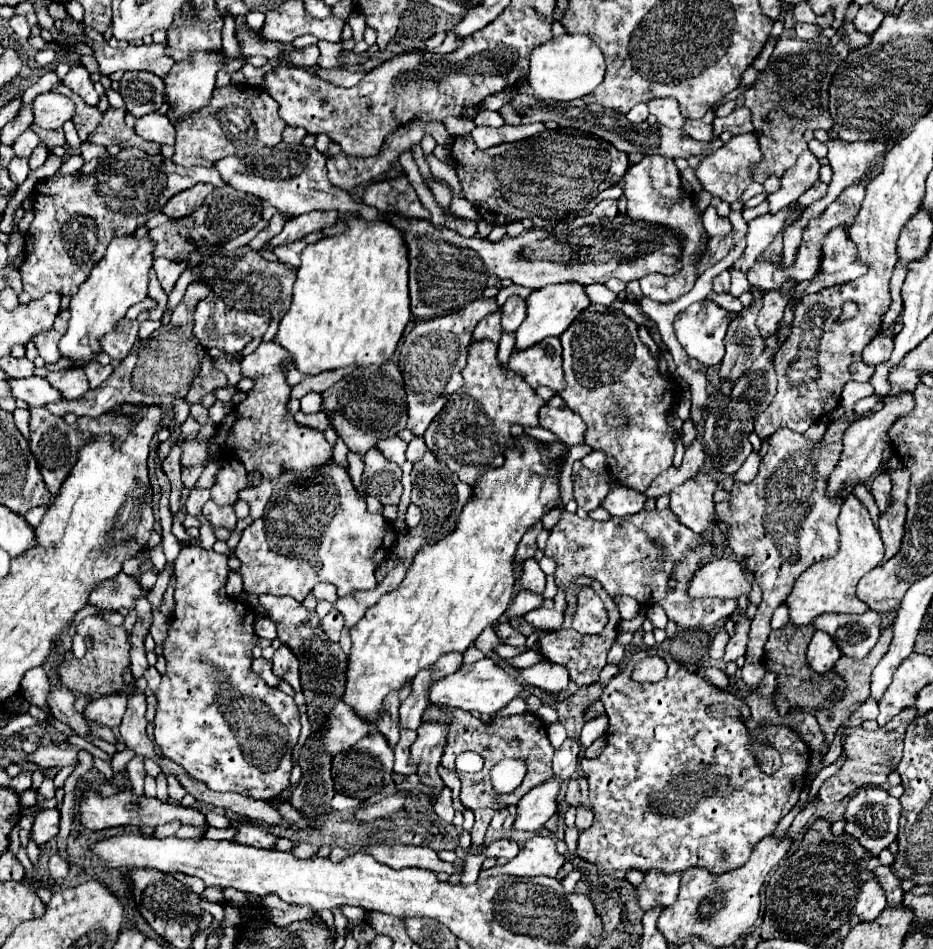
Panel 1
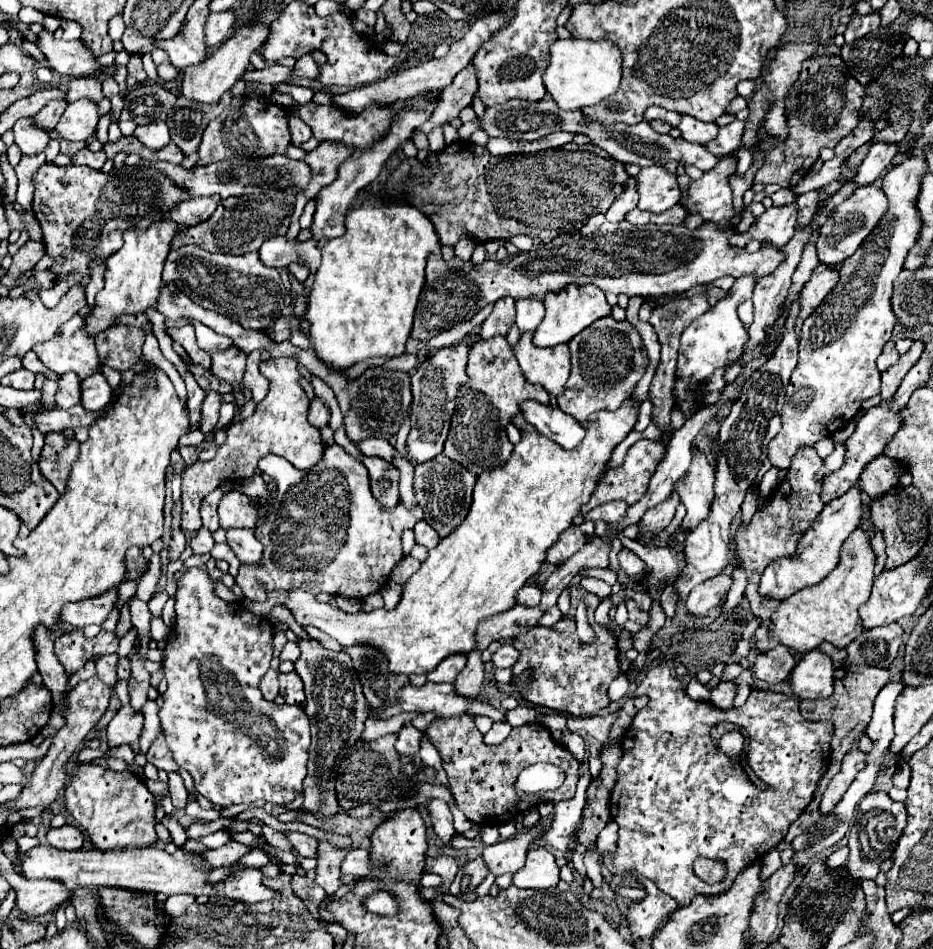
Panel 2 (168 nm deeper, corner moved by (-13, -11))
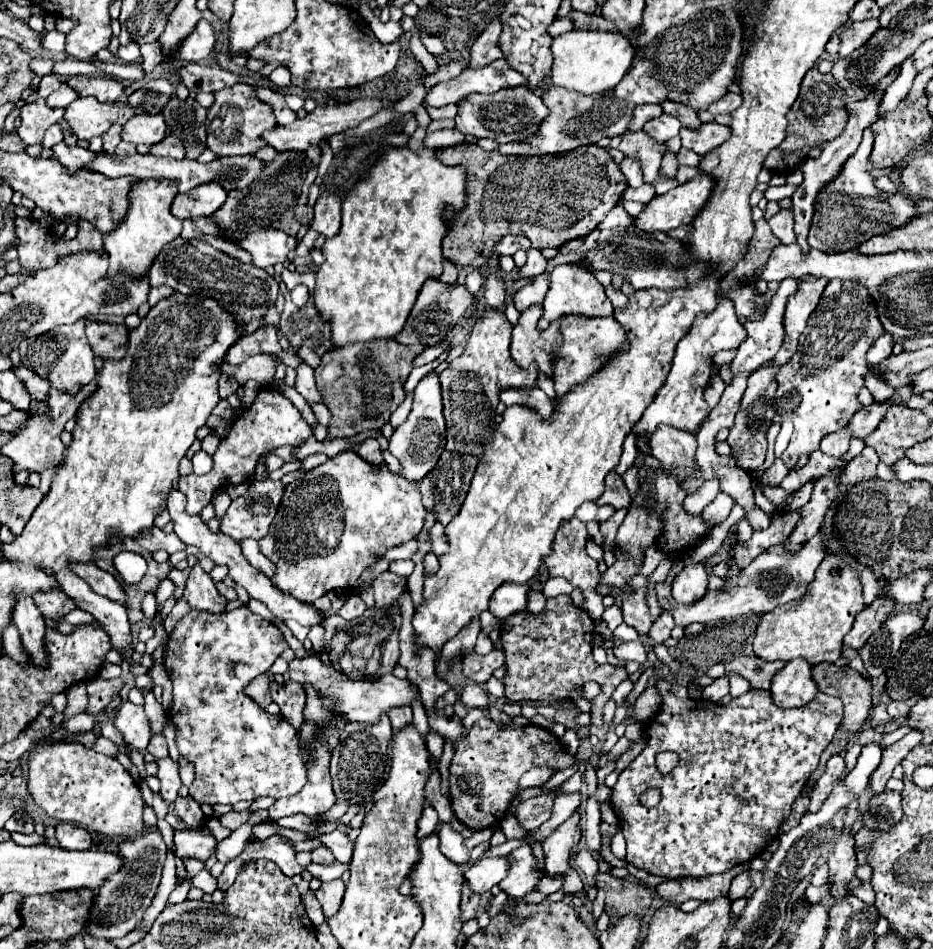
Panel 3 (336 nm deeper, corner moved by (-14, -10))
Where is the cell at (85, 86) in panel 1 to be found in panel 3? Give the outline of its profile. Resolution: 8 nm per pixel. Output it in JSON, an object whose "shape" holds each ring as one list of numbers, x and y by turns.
{"shape":[[72,76,66,80,66,86,74,88,80,96,94,96,100,102,116,102,122,94,124,86,108,76,90,76,90,78,76,78]]}

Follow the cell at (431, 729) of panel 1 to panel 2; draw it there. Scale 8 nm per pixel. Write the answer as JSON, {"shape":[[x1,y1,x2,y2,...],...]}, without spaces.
{"shape":[[431,799,429,805,427,805,427,811,429,811,431,823,433,823,435,835,437,835,447,847,451,847,451,839,453,839,457,833,455,833,455,827,453,827,453,817,451,817,451,811,449,811,447,803,445,803,445,801,439,801,439,799]]}

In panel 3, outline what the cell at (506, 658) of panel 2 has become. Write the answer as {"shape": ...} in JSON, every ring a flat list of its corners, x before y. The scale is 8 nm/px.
{"shape":[[502,648,492,650,486,656,480,656,480,654,472,652,470,656,466,656,466,660,462,662,462,666,464,666,464,674,470,680,474,680,474,682,486,682,492,676,494,670,498,670,498,668,504,666]]}

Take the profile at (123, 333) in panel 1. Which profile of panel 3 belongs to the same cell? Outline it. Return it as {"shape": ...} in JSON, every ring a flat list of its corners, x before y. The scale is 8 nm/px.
{"shape":[[92,322,86,326,86,338,94,350,94,356,102,360,118,362,126,354,128,328,124,324,104,324]]}

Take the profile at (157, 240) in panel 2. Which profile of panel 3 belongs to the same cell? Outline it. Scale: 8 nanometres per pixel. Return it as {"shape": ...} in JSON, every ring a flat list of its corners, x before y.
{"shape":[[140,180,130,192,130,210,118,228,104,236,104,250,110,258,110,276,126,274,132,278,144,278,154,264,160,250,180,236,182,220,170,214,174,196,178,194,174,182,170,180]]}

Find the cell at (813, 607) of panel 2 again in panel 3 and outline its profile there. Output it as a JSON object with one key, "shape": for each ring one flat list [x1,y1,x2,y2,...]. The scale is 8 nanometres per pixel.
{"shape":[[828,554,822,560,822,566,816,570,816,578,810,584,810,590,806,596,802,596,798,602,790,602,786,606,776,606,772,612,766,612,762,616,762,622,758,624,756,638,754,638,754,654,764,660,792,660,792,658,806,658,812,666,820,662,836,662,842,654,842,638,850,632,856,614,864,608,862,598,862,582,856,570,842,560,842,556]]}

